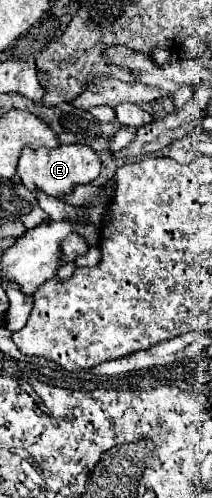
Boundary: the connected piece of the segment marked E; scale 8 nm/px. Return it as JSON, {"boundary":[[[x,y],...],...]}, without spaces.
{"boundary":[[[84,144],[40,148],[36,152],[26,148],[20,156],[20,162],[18,162],[18,174],[20,174],[22,184],[34,194],[44,192],[54,198],[62,198],[62,196],[70,194],[76,184],[90,184],[100,174],[100,168],[102,168],[100,156]]]}

